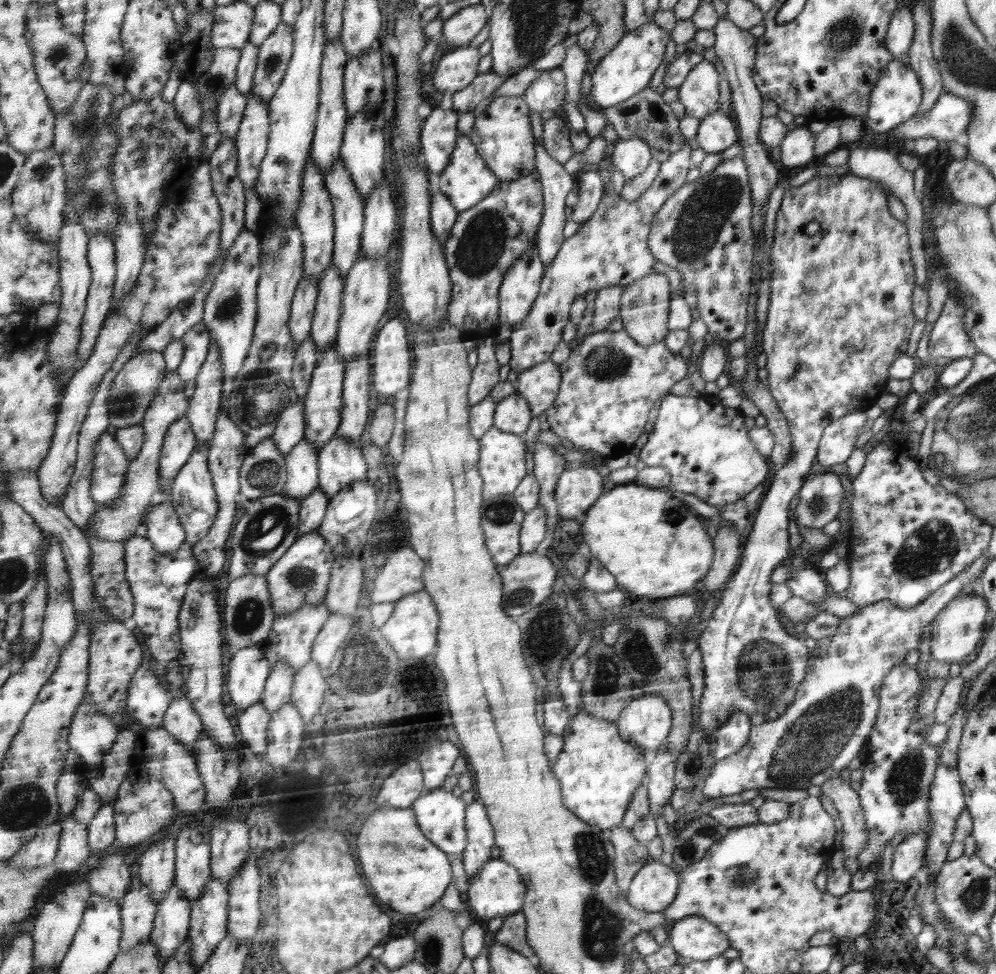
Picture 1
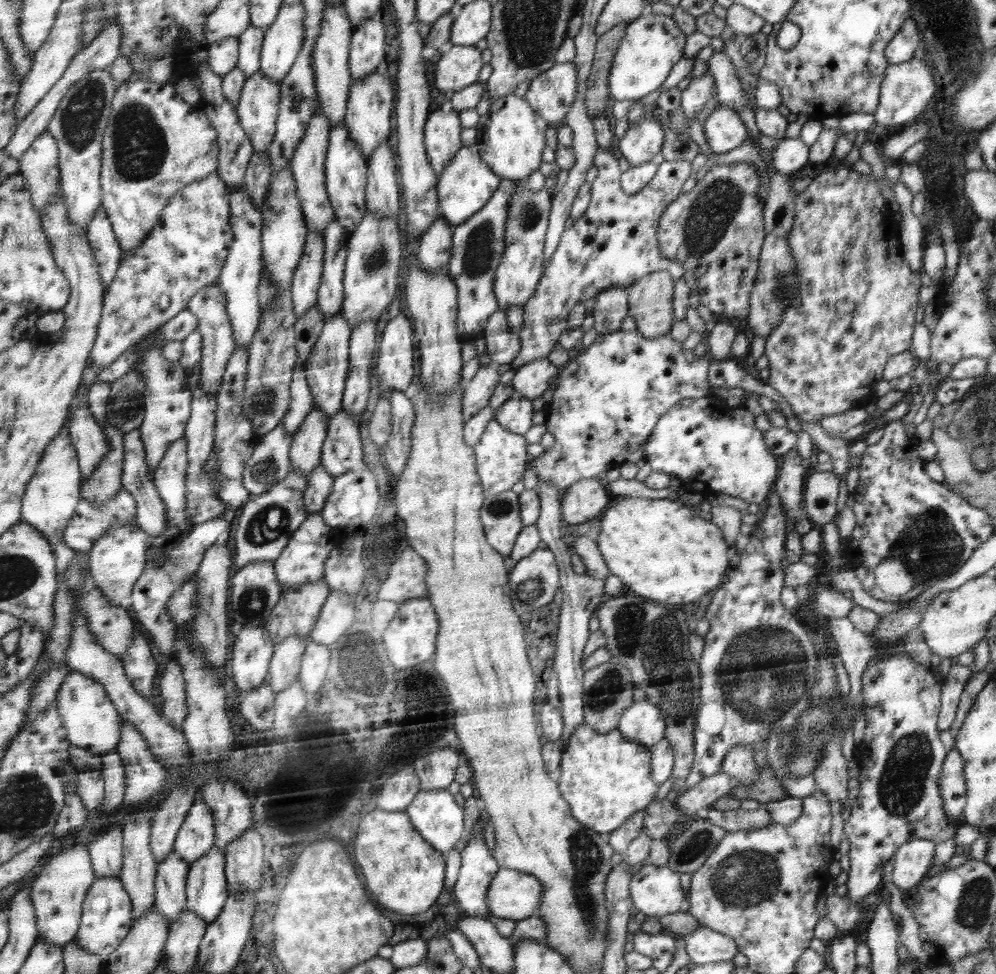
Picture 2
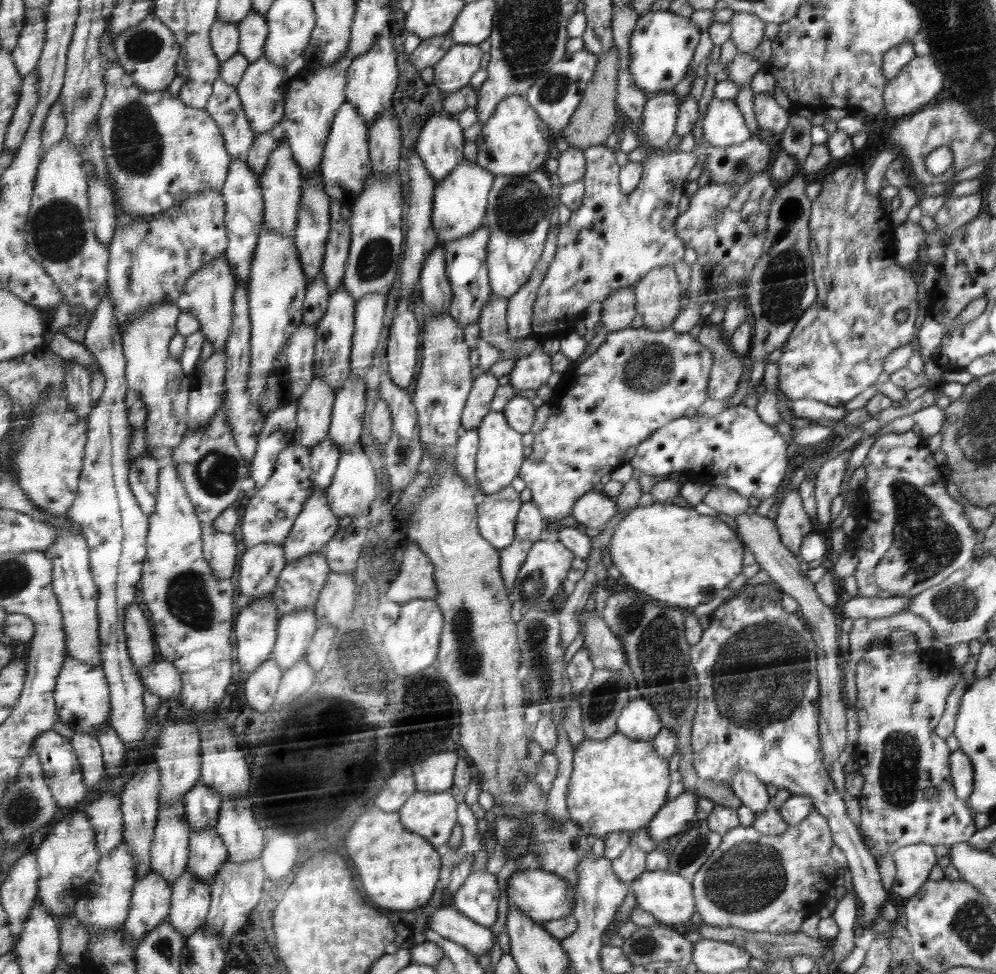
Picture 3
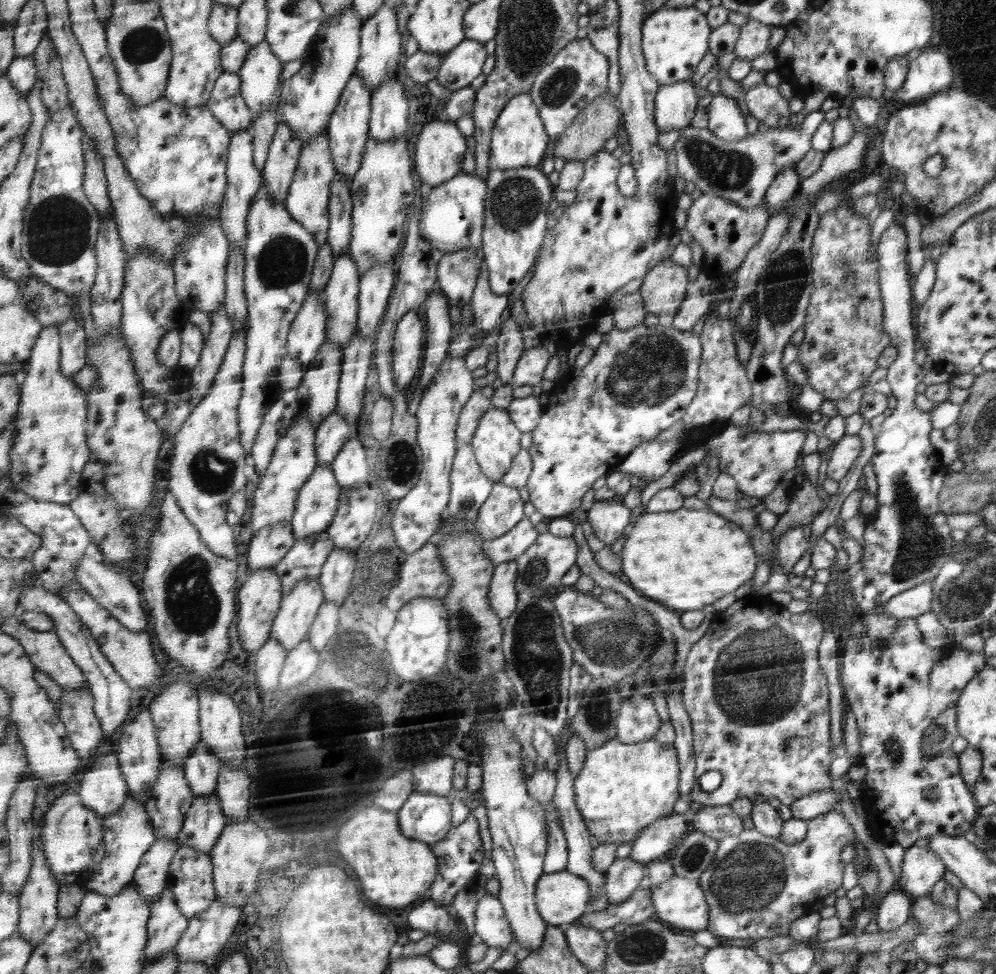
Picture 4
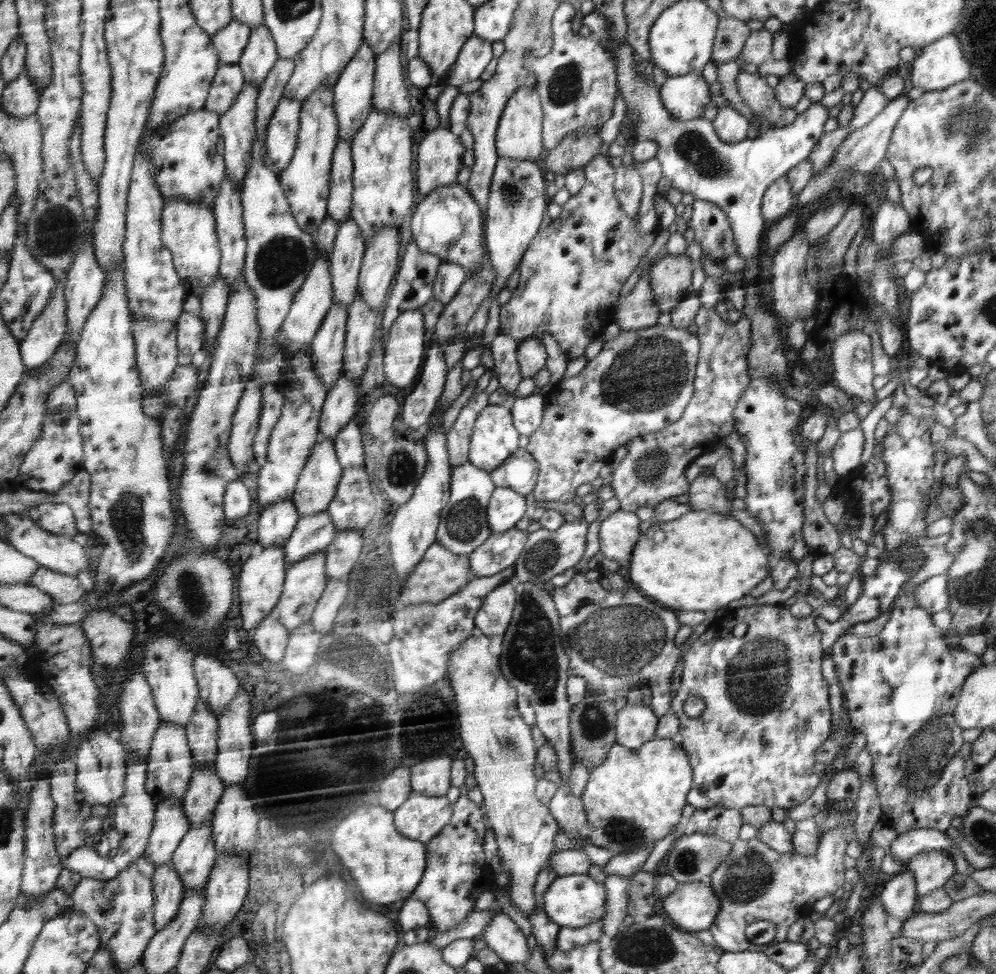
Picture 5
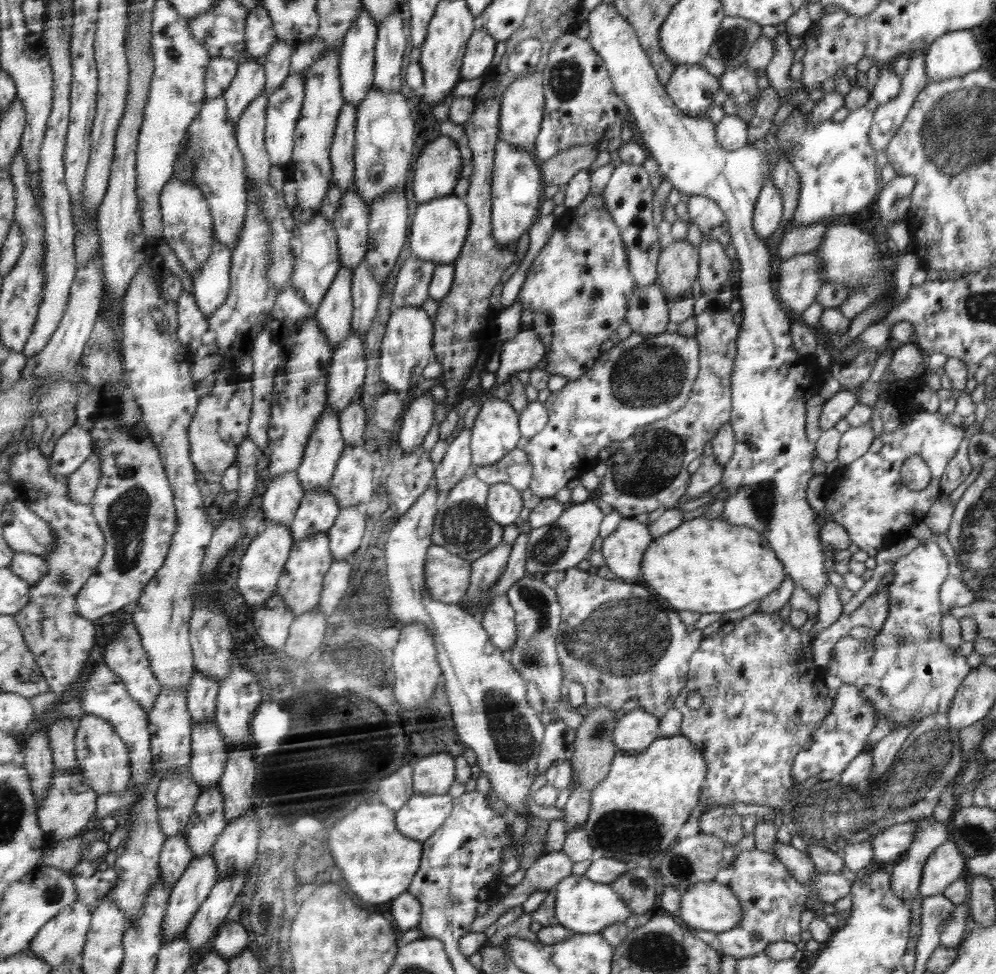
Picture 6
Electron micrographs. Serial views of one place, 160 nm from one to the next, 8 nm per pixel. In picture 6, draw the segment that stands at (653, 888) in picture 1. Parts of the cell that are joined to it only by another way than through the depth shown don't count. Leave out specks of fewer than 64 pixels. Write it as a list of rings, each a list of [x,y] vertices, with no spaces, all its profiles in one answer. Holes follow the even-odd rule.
[[[712,881],[688,888],[681,897],[677,916],[692,929],[719,933],[739,925],[743,909],[730,886]]]

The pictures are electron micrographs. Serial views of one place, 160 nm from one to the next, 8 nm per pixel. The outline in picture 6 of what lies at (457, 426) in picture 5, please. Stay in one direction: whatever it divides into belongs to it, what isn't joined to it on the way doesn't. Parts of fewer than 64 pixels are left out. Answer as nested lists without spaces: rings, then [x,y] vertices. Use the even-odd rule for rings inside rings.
[[[463,429],[448,440],[448,449],[440,462],[435,463],[434,484],[441,496],[472,470],[471,429]]]

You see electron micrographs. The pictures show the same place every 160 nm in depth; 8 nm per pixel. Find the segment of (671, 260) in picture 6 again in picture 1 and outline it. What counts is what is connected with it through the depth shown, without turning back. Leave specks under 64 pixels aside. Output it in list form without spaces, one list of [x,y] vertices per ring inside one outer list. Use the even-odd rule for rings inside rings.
[[[652,274],[635,281],[629,286],[624,287],[622,308],[619,316],[624,325],[623,331],[636,340],[636,343],[643,346],[651,346],[658,342],[663,342],[667,337],[668,328],[668,304],[670,304],[670,286],[668,276],[664,274]]]

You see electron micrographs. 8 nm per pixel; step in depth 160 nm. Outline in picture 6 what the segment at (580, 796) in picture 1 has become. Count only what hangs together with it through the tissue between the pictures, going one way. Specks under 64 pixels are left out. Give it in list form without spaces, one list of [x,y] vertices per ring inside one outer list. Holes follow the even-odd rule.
[[[676,734],[670,737],[656,738],[656,741],[652,742],[651,746],[642,752],[624,752],[622,750],[617,750],[608,775],[591,792],[590,812],[588,820],[583,826],[583,830],[588,833],[589,841],[596,852],[596,856],[624,861],[628,868],[632,867],[632,863],[638,862],[641,858],[644,858],[644,856],[653,859],[658,855],[658,852],[662,852],[662,850],[667,851],[672,848],[674,842],[676,842],[676,838],[678,838],[678,832],[680,832],[682,824],[688,820],[692,808],[696,808],[696,804],[698,804],[698,794],[701,796],[703,795],[703,789],[705,788],[708,773],[709,763],[705,760],[704,752],[693,746],[691,740],[688,739],[686,735]]]

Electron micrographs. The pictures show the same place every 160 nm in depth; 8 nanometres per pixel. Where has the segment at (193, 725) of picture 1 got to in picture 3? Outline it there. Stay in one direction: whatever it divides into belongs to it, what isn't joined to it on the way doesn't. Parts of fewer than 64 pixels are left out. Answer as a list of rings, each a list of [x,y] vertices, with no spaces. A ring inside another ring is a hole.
[[[151,662],[149,666],[143,666],[138,670],[138,676],[145,688],[161,699],[179,700],[181,698],[183,679],[174,665],[167,663],[156,665]]]

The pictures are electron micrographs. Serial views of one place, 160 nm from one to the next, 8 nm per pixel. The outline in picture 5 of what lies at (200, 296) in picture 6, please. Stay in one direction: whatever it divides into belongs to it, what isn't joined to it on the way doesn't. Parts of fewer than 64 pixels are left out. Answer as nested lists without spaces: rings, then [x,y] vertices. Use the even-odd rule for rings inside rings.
[[[217,277],[215,282],[200,297],[201,318],[208,324],[208,349],[212,352],[216,335],[222,329],[223,320],[227,313],[228,296],[230,296],[229,284],[226,279]]]

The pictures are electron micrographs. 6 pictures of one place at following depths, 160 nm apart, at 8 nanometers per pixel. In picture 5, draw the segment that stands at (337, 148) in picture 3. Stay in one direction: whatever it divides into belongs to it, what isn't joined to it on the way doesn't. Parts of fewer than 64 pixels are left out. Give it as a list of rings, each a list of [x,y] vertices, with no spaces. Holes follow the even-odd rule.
[[[365,39],[347,69],[340,74],[339,80],[336,81],[334,86],[334,107],[340,126],[339,140],[352,142],[374,108],[371,102],[374,88],[375,59],[376,51],[374,51],[374,47],[370,45],[370,42]]]

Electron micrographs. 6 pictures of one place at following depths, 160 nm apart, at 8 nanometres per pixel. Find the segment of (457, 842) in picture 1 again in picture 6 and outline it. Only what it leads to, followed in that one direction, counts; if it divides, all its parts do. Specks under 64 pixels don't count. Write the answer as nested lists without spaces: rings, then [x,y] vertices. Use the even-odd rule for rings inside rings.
[[[412,794],[404,803],[402,808],[396,811],[400,814],[400,830],[407,835],[408,838],[416,839],[424,842],[440,829],[440,826],[447,822],[454,808],[454,798],[448,794]]]

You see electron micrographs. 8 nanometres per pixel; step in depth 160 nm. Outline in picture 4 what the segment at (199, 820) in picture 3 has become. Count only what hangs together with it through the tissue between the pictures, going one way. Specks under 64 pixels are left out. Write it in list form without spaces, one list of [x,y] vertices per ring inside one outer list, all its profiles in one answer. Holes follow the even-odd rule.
[[[196,743],[191,757],[184,763],[184,775],[193,797],[214,795],[222,771],[220,756],[212,751],[211,744]]]

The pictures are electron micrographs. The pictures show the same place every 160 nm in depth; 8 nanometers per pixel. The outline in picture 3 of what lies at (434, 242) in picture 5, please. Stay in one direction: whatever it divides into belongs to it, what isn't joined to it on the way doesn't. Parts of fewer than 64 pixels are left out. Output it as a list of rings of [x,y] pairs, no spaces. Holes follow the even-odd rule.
[[[465,160],[448,177],[435,183],[431,221],[438,245],[446,246],[447,242],[470,236],[484,226],[494,182],[495,174],[476,162]],[[492,294],[477,321],[477,325],[481,329],[479,338],[486,343],[494,344],[496,348],[500,349],[502,359],[517,356],[517,360],[530,354],[534,349],[541,347],[541,341],[533,335],[531,335],[529,341],[514,340],[512,342],[508,338],[508,332],[506,332],[508,331],[506,323],[507,300]]]

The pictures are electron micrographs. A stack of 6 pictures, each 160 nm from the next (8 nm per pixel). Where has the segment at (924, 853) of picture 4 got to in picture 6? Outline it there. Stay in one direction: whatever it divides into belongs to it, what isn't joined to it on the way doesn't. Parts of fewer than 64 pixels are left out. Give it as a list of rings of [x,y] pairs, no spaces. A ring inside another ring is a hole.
[[[954,841],[943,842],[924,863],[920,894],[923,897],[943,894],[952,882],[966,878],[965,862],[966,858]]]

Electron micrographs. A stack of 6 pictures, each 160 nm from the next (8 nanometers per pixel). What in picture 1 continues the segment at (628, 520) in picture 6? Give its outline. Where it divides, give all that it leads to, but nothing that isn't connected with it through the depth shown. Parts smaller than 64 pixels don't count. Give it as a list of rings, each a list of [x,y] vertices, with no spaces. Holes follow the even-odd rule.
[[[594,467],[564,469],[556,483],[554,500],[558,505],[558,514],[562,518],[575,518],[582,512],[588,512],[604,494],[604,480]]]

